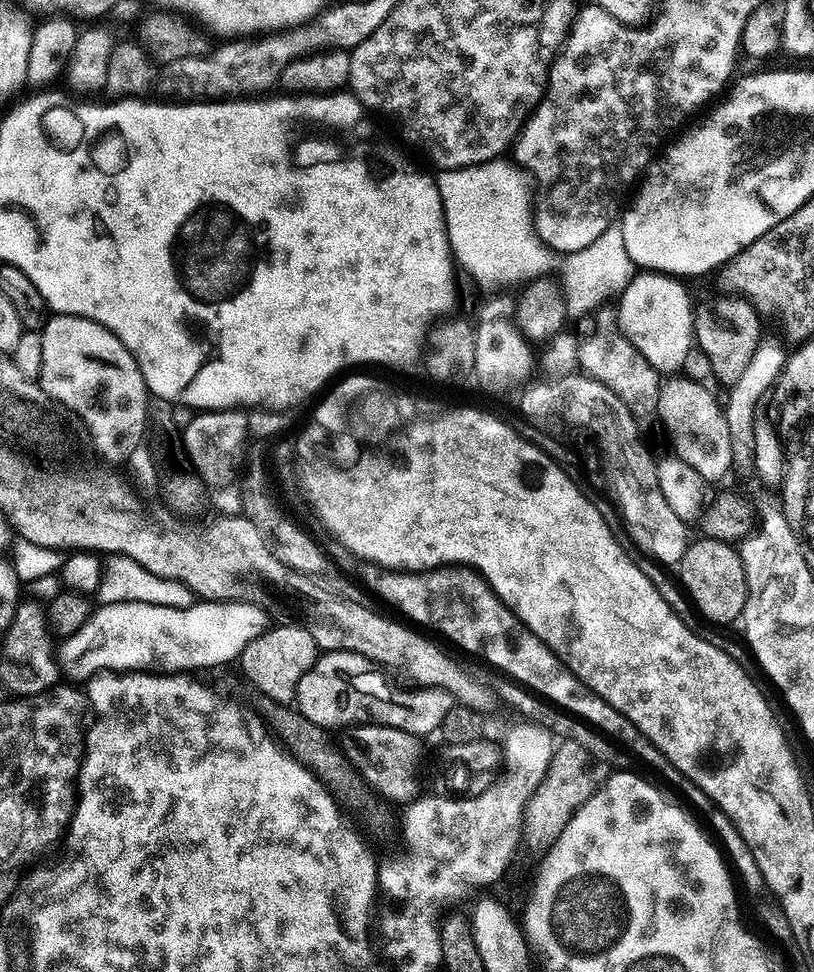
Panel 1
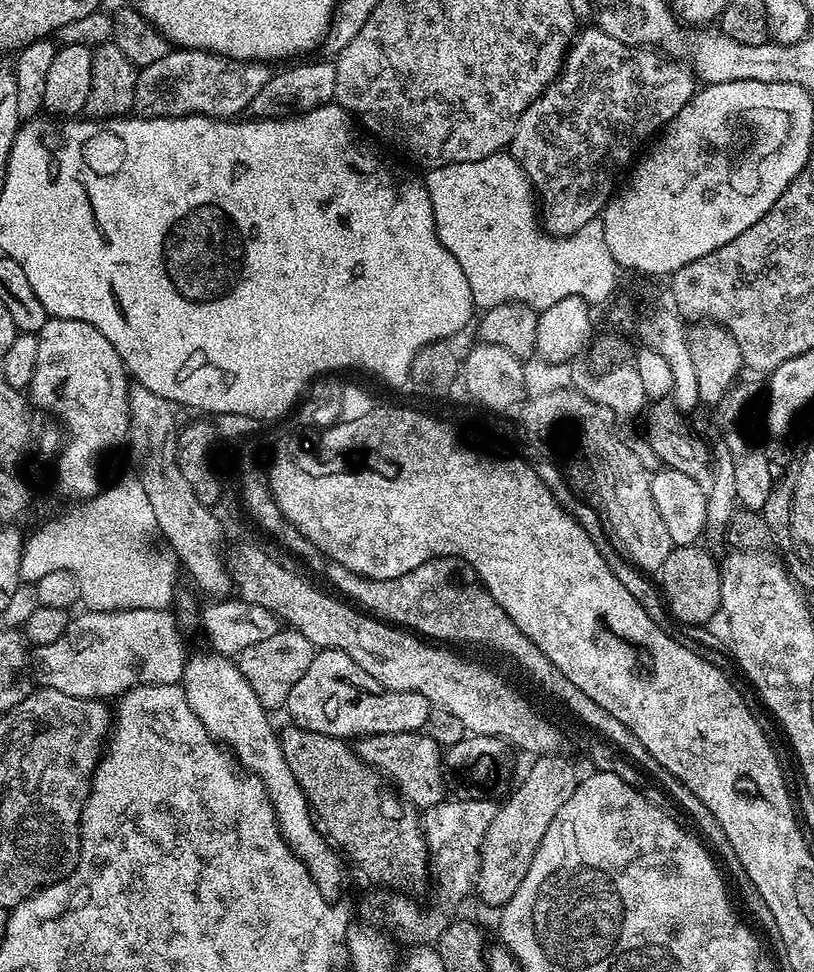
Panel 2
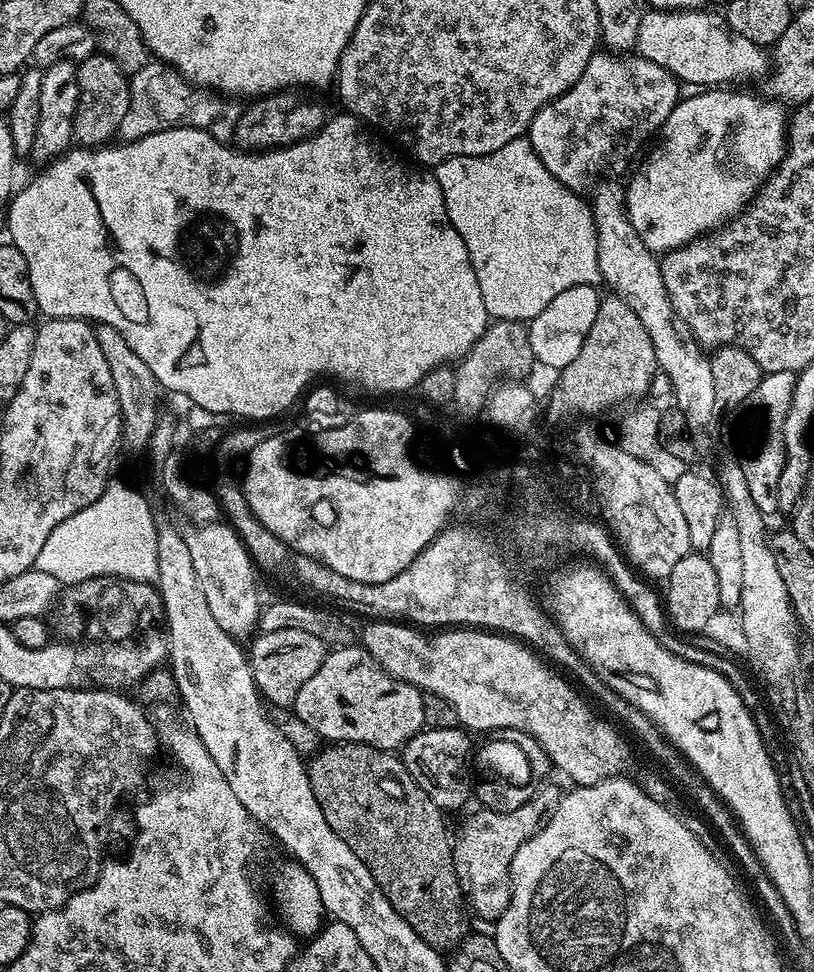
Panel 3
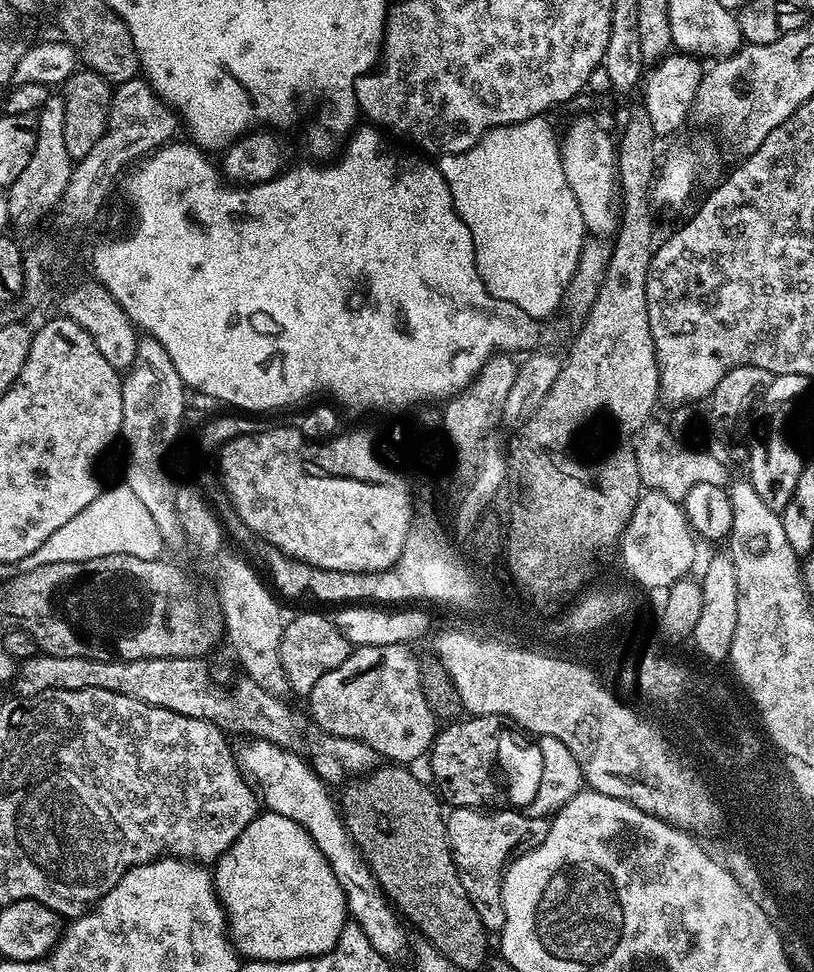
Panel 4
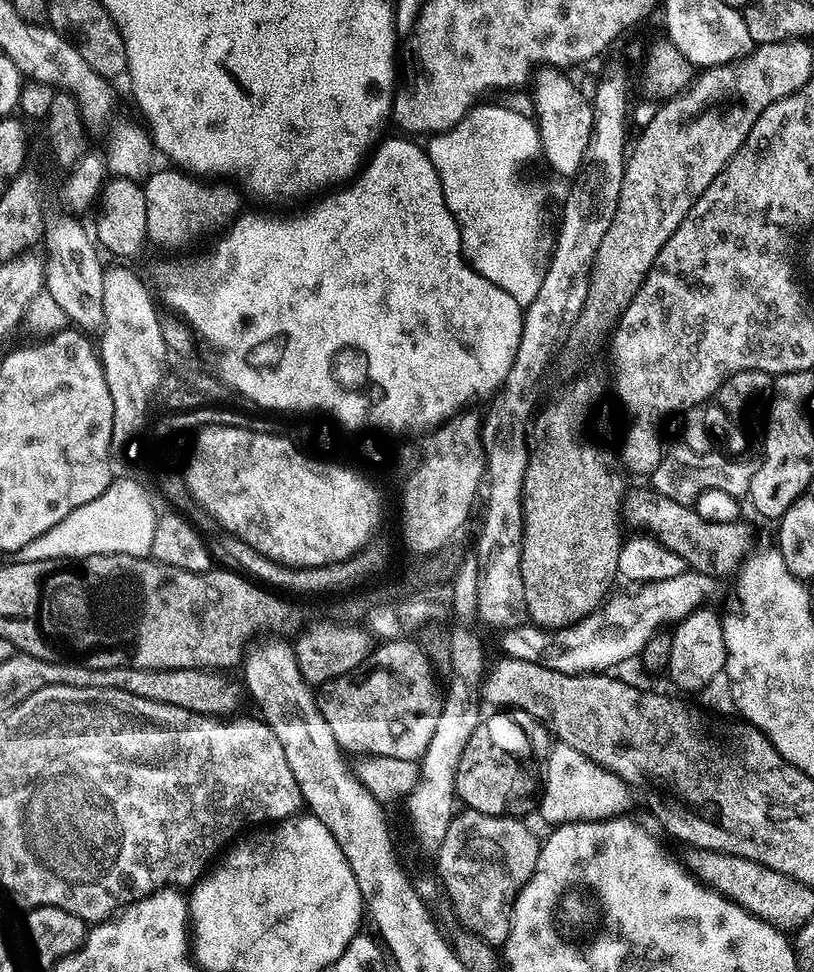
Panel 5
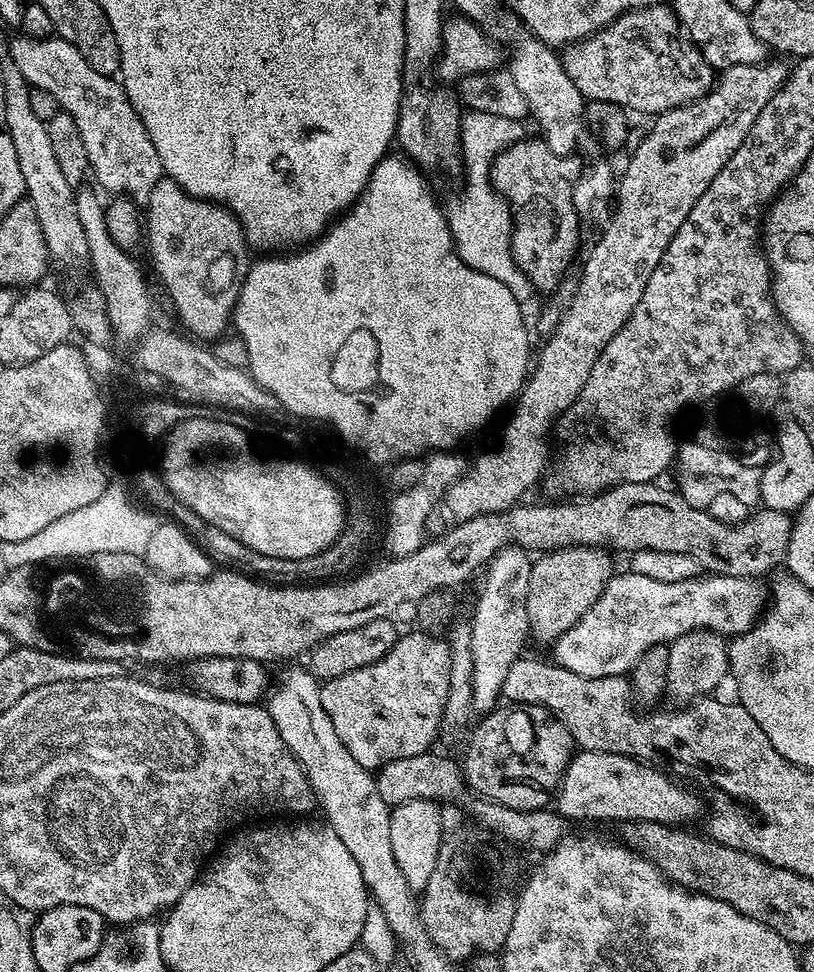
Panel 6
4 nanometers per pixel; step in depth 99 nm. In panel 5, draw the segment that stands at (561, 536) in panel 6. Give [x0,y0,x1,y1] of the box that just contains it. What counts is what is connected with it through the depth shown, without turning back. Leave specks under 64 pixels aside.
[626,487,753,578]

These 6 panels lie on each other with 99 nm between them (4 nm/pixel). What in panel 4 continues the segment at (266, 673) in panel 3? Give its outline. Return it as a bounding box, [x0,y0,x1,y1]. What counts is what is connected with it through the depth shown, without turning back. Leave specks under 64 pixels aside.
[280,612,349,698]

